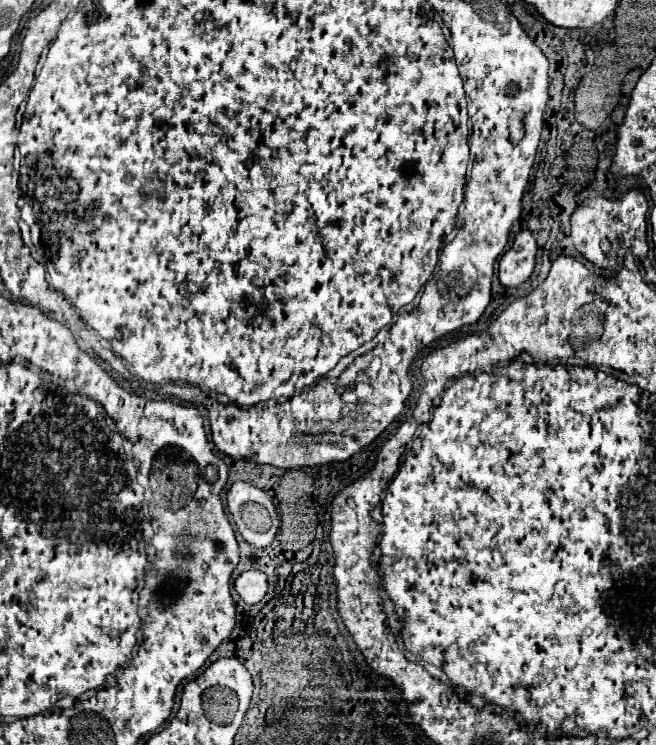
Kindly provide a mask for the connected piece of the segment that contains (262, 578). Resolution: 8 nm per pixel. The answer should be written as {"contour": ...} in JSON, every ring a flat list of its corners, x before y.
{"contour":[[244,571,236,581,234,587,238,595,244,599,248,605,256,605,264,599,268,591,268,577,262,571]]}

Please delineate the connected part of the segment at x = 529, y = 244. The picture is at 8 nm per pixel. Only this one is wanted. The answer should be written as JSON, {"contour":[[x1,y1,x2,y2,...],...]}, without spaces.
{"contour":[[524,229,516,235,510,251,504,253,498,265,498,279,504,287,518,287,522,285,534,271,536,265,536,239,534,235]]}

